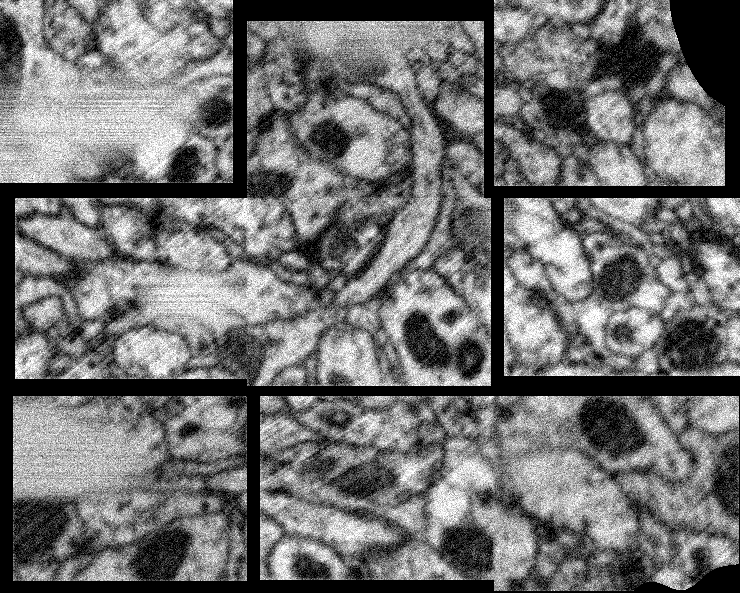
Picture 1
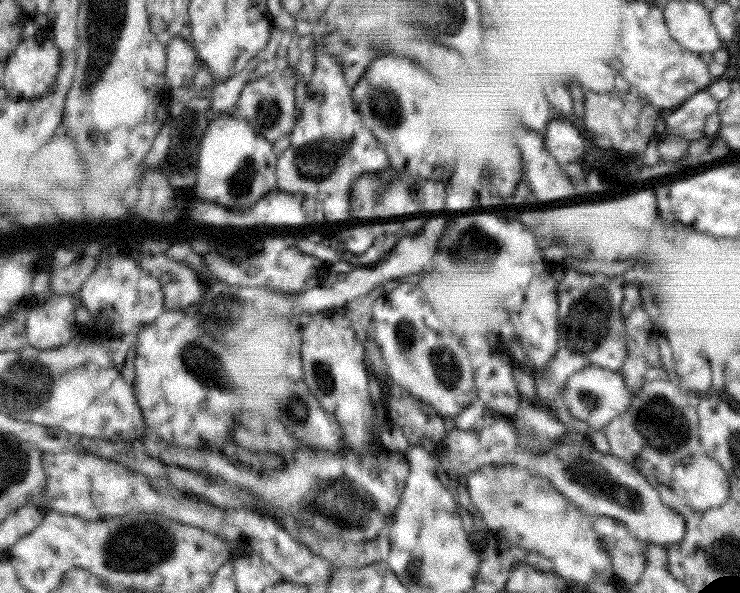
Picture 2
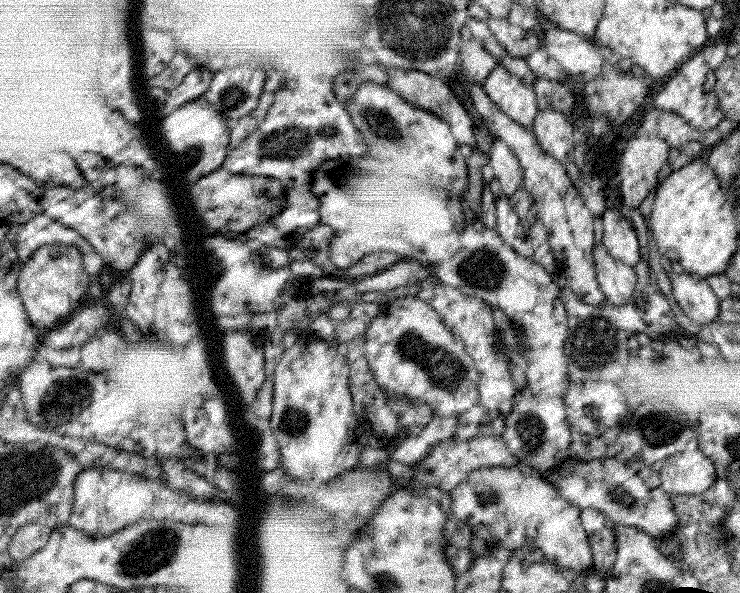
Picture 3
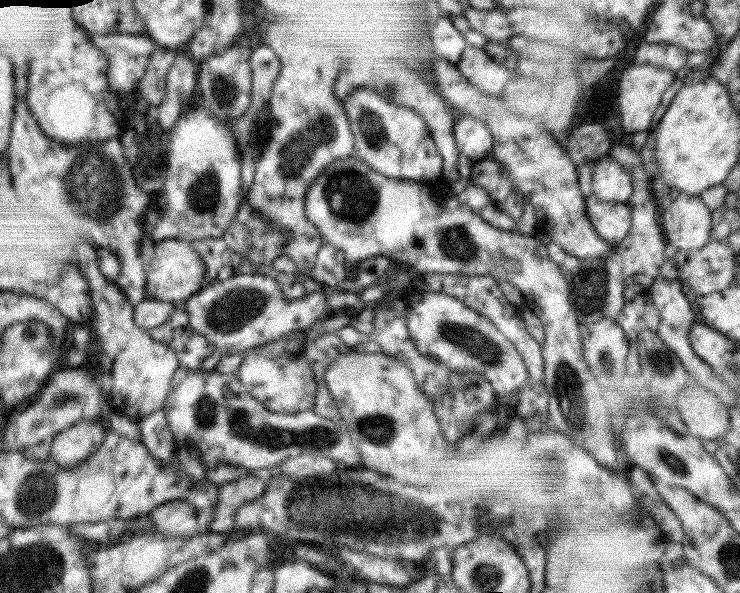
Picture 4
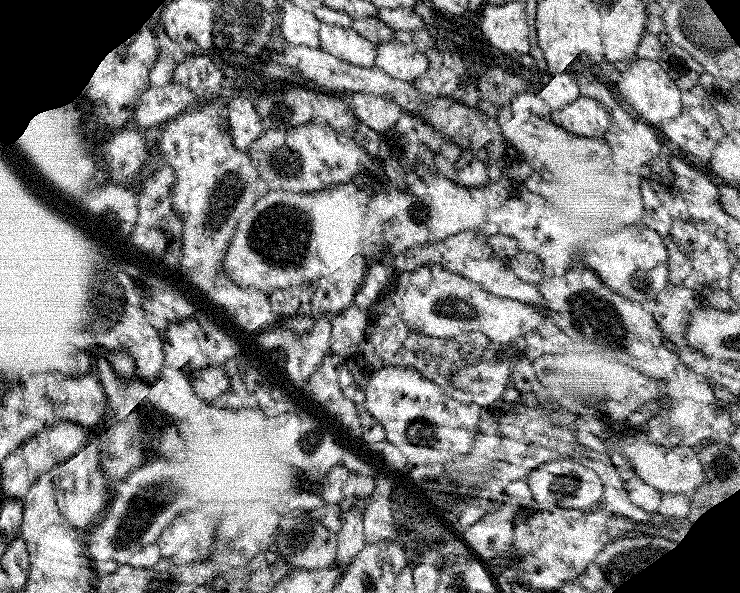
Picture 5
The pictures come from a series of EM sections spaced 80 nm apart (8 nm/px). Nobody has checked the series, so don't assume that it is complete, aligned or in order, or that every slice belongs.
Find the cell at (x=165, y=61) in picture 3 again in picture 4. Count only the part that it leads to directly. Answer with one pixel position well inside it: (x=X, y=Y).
(x=128, y=55)

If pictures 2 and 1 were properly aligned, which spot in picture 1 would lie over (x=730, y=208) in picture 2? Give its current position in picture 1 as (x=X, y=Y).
(x=713, y=161)

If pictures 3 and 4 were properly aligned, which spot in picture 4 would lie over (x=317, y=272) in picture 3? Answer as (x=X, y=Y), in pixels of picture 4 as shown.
(x=333, y=293)

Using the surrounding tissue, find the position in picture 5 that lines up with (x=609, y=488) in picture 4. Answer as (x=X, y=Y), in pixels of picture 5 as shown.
(x=656, y=384)

